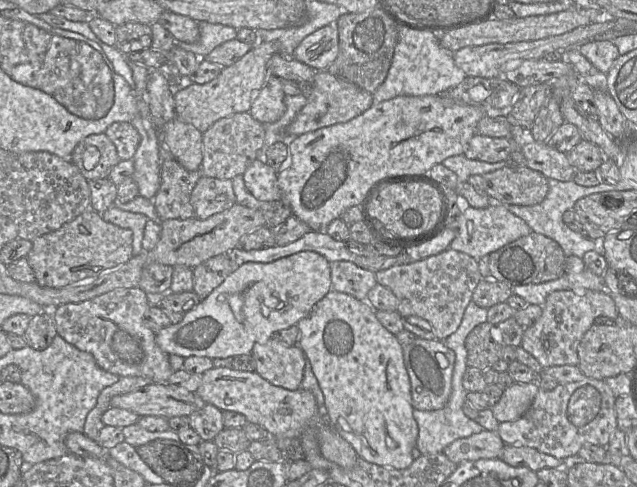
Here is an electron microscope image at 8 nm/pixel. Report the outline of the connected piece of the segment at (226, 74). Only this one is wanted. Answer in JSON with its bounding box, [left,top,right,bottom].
[174,40,279,133]

